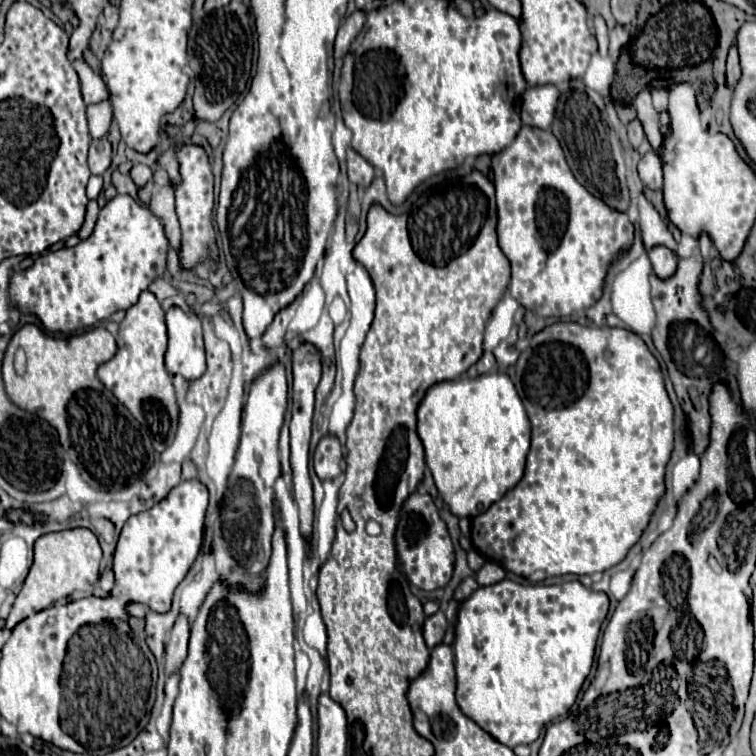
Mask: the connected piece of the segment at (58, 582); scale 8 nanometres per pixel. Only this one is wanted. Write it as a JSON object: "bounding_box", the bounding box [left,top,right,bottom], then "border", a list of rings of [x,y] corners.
{"bounding_box":[6,527,102,629],"border":[[[76,527],[38,537],[34,543],[34,563],[30,567],[22,591],[16,595],[12,611],[6,619],[6,627],[14,629],[28,615],[46,609],[48,605],[52,605],[62,597],[64,599],[70,597],[74,591],[92,593],[92,587],[96,585],[100,573],[100,559],[102,559],[102,549],[96,535],[90,529]]]}

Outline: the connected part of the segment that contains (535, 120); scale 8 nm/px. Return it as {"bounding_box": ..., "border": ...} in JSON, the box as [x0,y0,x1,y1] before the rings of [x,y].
{"bounding_box":[522,85,560,129],"border":[[[540,85],[540,87],[526,89],[522,93],[524,123],[538,129],[548,129],[554,119],[558,97],[560,97],[560,91],[554,85]]]}

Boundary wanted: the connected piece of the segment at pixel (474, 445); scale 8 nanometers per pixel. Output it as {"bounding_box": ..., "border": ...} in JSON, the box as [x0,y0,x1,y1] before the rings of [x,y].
{"bounding_box":[418,373,530,519],"border":[[[486,373],[474,379],[460,378],[432,385],[418,407],[418,435],[438,493],[456,517],[472,519],[484,513],[524,475],[526,453],[530,447],[530,421],[514,383],[506,373]]]}

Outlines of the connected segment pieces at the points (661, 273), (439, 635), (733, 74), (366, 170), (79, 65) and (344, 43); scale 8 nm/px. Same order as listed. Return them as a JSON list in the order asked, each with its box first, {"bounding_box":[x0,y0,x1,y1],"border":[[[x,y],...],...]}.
[{"bounding_box":[648,245,678,279],"border":[[[658,245],[658,247],[654,247],[654,249],[648,253],[648,257],[650,257],[650,263],[652,263],[652,267],[654,267],[656,277],[668,279],[668,277],[676,271],[678,257],[676,257],[670,249]]]},{"bounding_box":[424,609,448,649],"border":[[[442,609],[438,613],[426,617],[426,623],[424,623],[424,641],[426,641],[428,649],[432,649],[432,647],[442,643],[446,627],[448,627],[448,623],[446,623],[446,617],[444,617]]]},{"bounding_box":[726,47,740,87],"border":[[[730,47],[728,51],[728,61],[726,61],[726,83],[734,87],[740,79],[740,63],[738,63],[738,49]]]},{"bounding_box":[346,147,374,187],"border":[[[348,147],[346,163],[348,163],[348,181],[350,183],[354,183],[358,187],[368,187],[372,183],[374,167],[364,157],[360,157],[352,147]]]},{"bounding_box":[72,59,108,105],"border":[[[76,59],[76,61],[72,63],[72,67],[74,67],[74,71],[78,73],[80,89],[82,89],[82,99],[84,99],[86,105],[108,99],[108,89],[106,89],[106,85],[104,85],[100,73],[92,71],[82,59]]]},{"bounding_box":[334,11,364,57],"border":[[[354,11],[338,29],[336,35],[336,43],[334,43],[334,57],[344,57],[350,49],[350,43],[354,41],[354,37],[360,33],[360,29],[364,27],[364,13],[362,11]]]}]

